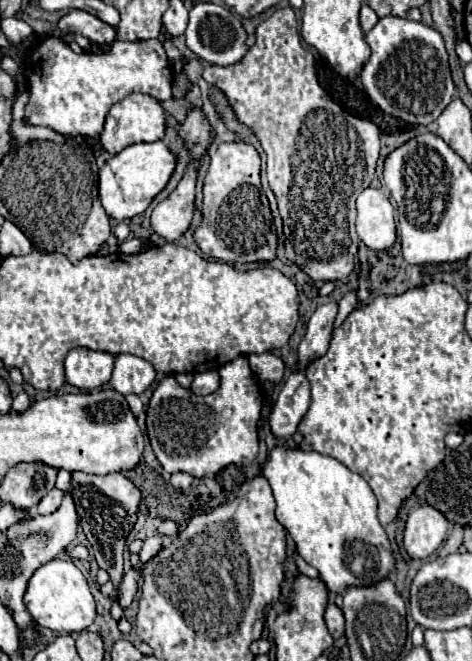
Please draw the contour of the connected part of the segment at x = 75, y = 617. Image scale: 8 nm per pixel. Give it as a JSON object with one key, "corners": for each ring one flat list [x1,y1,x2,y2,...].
{"corners":[[56,558,38,568,28,582,28,590,24,594,24,604,38,626,54,630,54,632,70,632,78,634,88,630,88,626,96,618,96,604,90,594,88,582,80,568,72,560]]}

